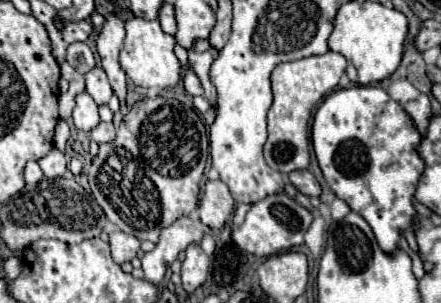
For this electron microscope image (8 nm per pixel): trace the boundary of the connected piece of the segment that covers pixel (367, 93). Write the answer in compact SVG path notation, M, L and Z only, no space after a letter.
M357 85L351 89L339 89L325 97L325 101L319 105L311 127L311 139L319 167L331 191L339 199L343 199L351 207L351 211L359 213L371 225L381 251L393 253L395 249L399 249L401 231L419 229L415 225L417 211L413 207L413 201L419 177L425 169L425 161L417 153L417 145L421 143L419 131L403 105L391 99L383 87Z

